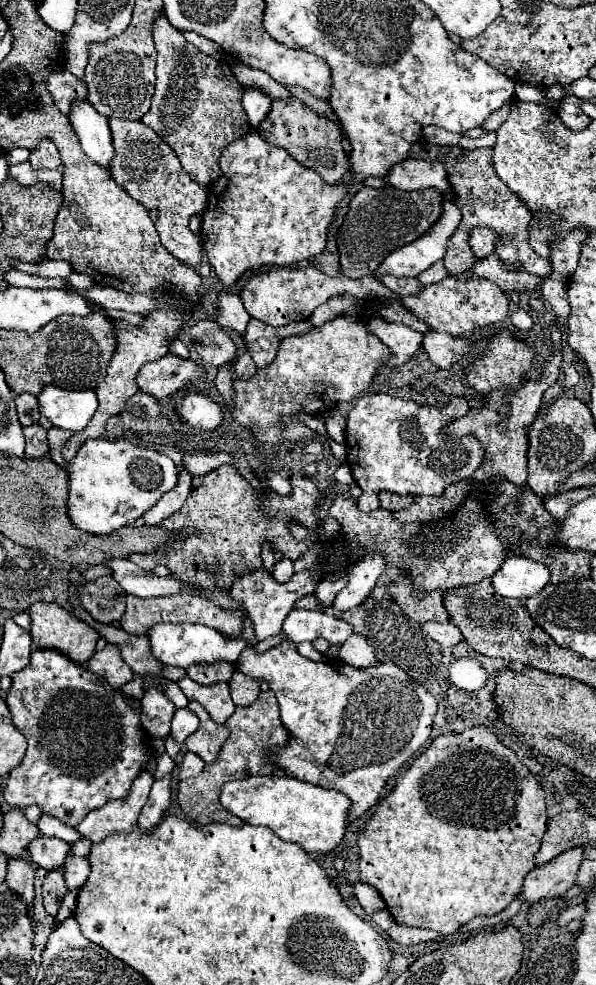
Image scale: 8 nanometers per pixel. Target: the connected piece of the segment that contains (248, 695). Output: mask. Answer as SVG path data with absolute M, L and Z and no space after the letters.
M234 669L228 685L230 685L230 695L236 707L248 707L260 693L260 683L244 675L240 669Z

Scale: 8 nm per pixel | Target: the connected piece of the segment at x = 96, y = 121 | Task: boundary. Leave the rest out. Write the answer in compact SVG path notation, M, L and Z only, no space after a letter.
M88 101L76 103L68 119L80 137L84 153L100 167L110 171L114 147L112 147L112 131L108 127L108 119L98 115Z

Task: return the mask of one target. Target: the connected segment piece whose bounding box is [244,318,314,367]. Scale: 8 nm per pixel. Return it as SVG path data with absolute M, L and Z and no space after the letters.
M251 318L246 327L244 343L246 343L248 353L250 353L252 361L256 363L256 367L264 367L274 361L278 341L282 341L284 337L290 337L290 335L306 335L312 329L314 327L310 321L294 321L294 323L288 323L278 329L278 327L270 327L262 321Z

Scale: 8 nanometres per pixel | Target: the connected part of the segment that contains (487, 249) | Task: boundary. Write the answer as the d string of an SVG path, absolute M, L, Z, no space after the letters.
M478 227L470 233L470 247L478 259L484 259L486 255L490 255L494 251L496 241L498 241L498 235L486 227Z

